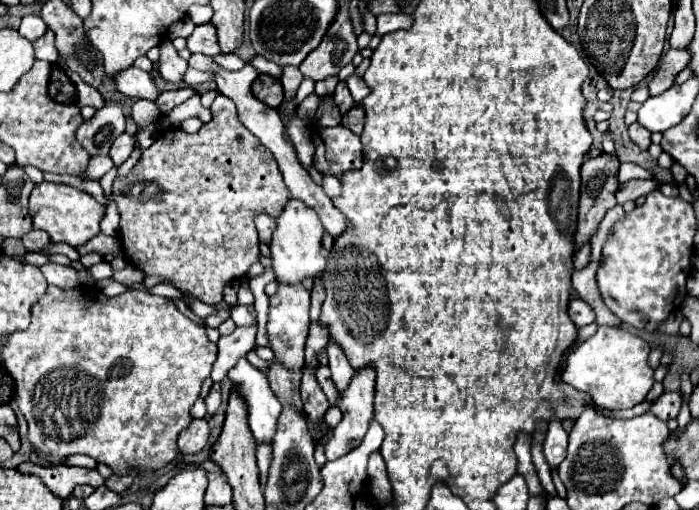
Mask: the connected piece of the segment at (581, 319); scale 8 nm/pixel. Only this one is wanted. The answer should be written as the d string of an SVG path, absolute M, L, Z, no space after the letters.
M572 299L572 301L570 301L570 317L572 317L572 321L576 323L576 327L584 327L584 325L588 325L588 323L594 323L596 313L594 313L594 309L592 309L586 301L582 301L582 299Z

